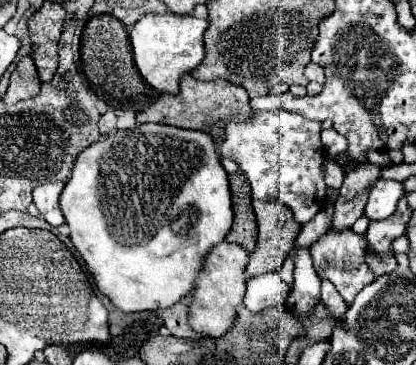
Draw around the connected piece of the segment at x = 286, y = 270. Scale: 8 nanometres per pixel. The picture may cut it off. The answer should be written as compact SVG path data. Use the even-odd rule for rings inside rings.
M295 250L285 258L285 262L283 262L283 266L281 266L281 276L283 276L283 280L287 282L287 284L291 284L293 286L293 254L295 254Z

